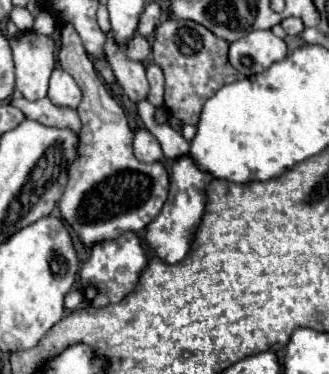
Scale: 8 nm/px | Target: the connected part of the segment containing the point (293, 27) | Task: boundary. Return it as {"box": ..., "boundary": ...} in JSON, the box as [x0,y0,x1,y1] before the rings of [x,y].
{"box":[281,18,305,36],"boundary":[[[287,18],[287,20],[281,22],[281,26],[285,28],[285,32],[287,32],[289,36],[297,36],[297,34],[301,34],[303,28],[305,28],[299,18]]]}

